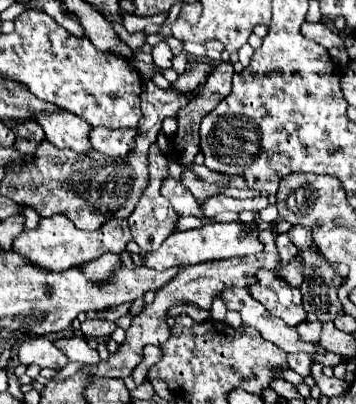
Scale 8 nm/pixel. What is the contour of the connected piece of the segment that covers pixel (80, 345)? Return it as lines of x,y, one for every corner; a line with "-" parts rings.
83,337
57,339
53,343
69,357
69,361
81,361
81,363
89,363
89,365
99,361
99,353
95,349
91,349

